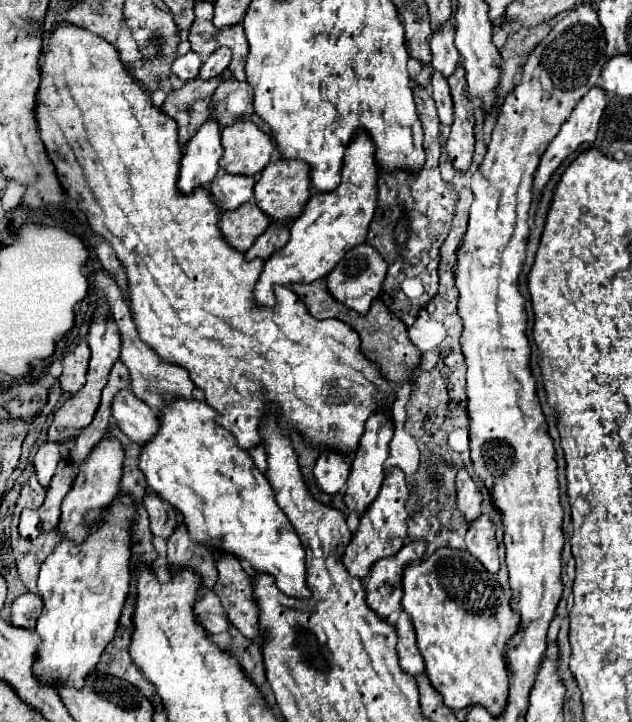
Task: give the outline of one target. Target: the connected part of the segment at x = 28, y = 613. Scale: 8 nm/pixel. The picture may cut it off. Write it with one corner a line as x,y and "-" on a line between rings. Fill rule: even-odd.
21,594
13,604
11,604
11,624
19,628
35,628
35,622
41,614
41,596
39,594

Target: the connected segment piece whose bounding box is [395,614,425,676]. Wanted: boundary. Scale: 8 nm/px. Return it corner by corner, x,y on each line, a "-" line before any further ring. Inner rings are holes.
401,614
395,628
397,628
397,636
399,636
397,654
399,654
401,670
411,674
411,676
423,674
425,666
423,666
423,658
421,658
417,644
415,644
415,634
413,634
413,626
409,622
409,616

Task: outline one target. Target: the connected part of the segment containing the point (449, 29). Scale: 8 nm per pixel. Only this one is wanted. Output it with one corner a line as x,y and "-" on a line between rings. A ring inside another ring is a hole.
445,22
439,28
433,30
431,34
431,66
435,70
439,70
445,78
449,78
449,74
453,74
453,70
457,68
459,62
459,52
453,44
455,38
455,26
453,22

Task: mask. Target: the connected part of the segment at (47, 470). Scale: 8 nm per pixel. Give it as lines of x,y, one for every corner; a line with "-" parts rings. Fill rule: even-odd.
43,444
37,454
35,454
35,460
33,460
33,466
35,466
35,474
41,482
43,488
49,486
51,478
55,476
55,470
61,462
61,452
59,452
59,444

